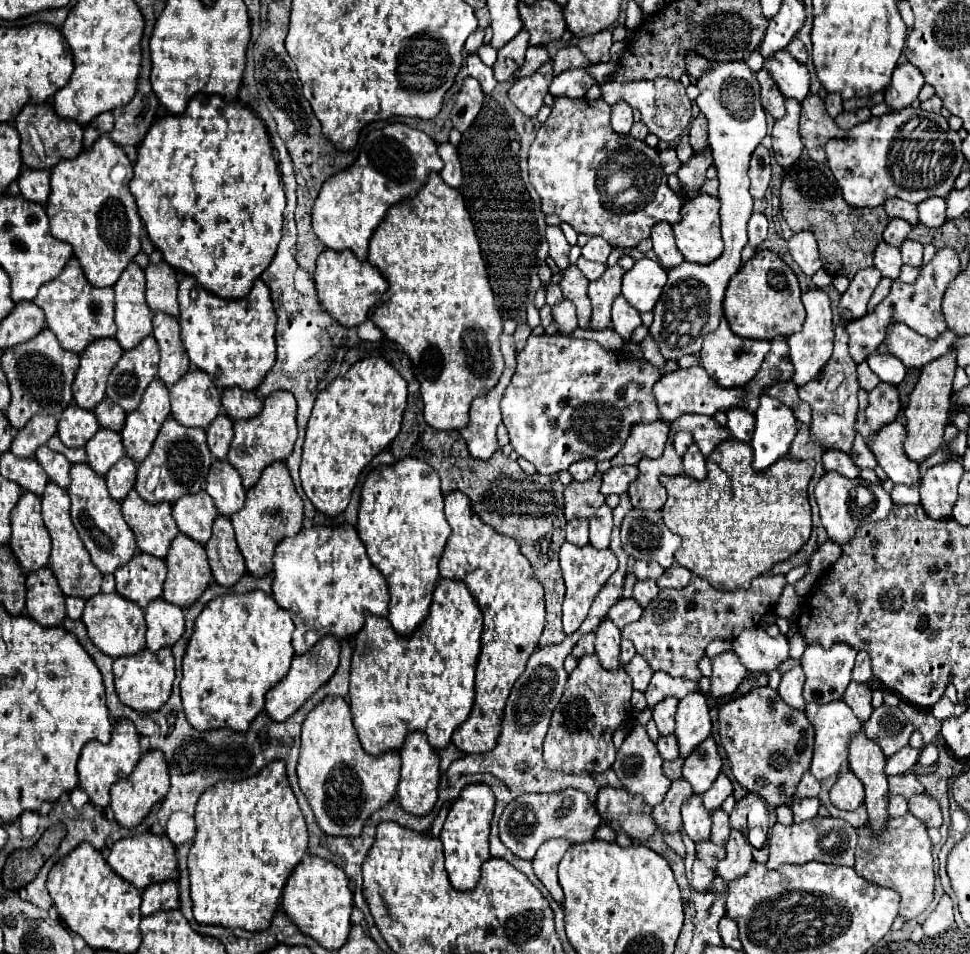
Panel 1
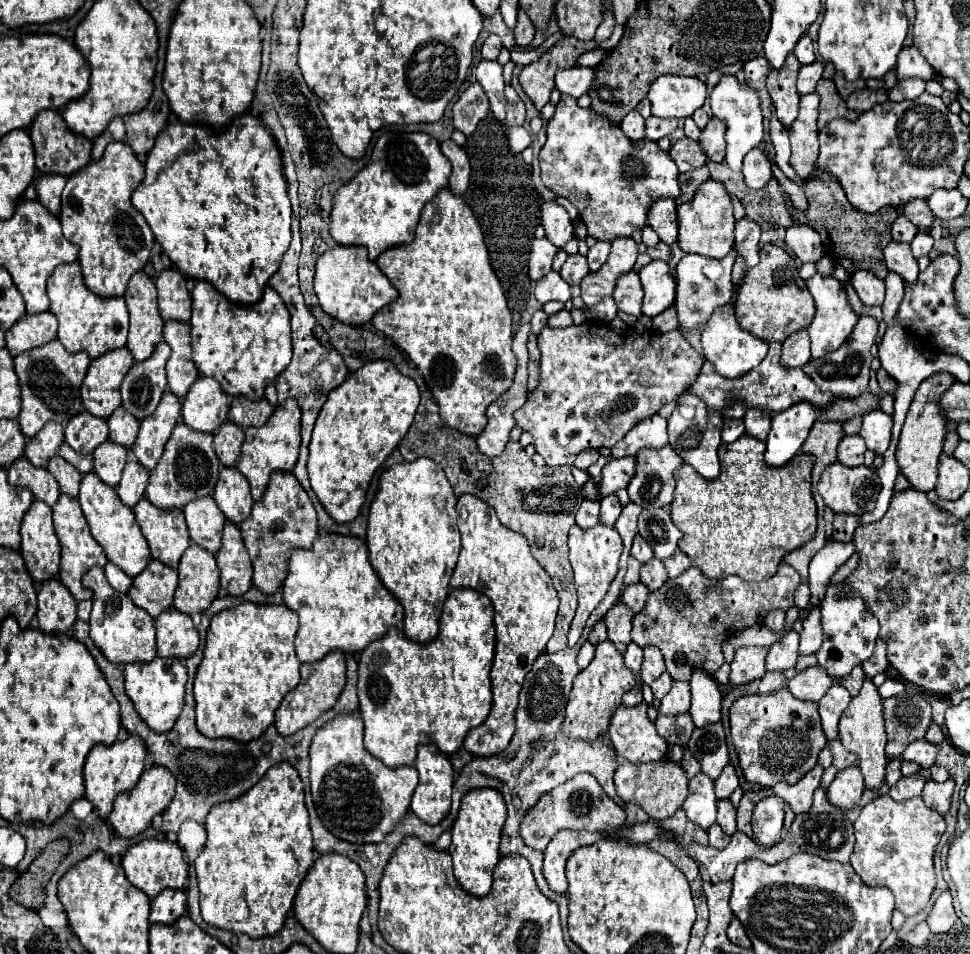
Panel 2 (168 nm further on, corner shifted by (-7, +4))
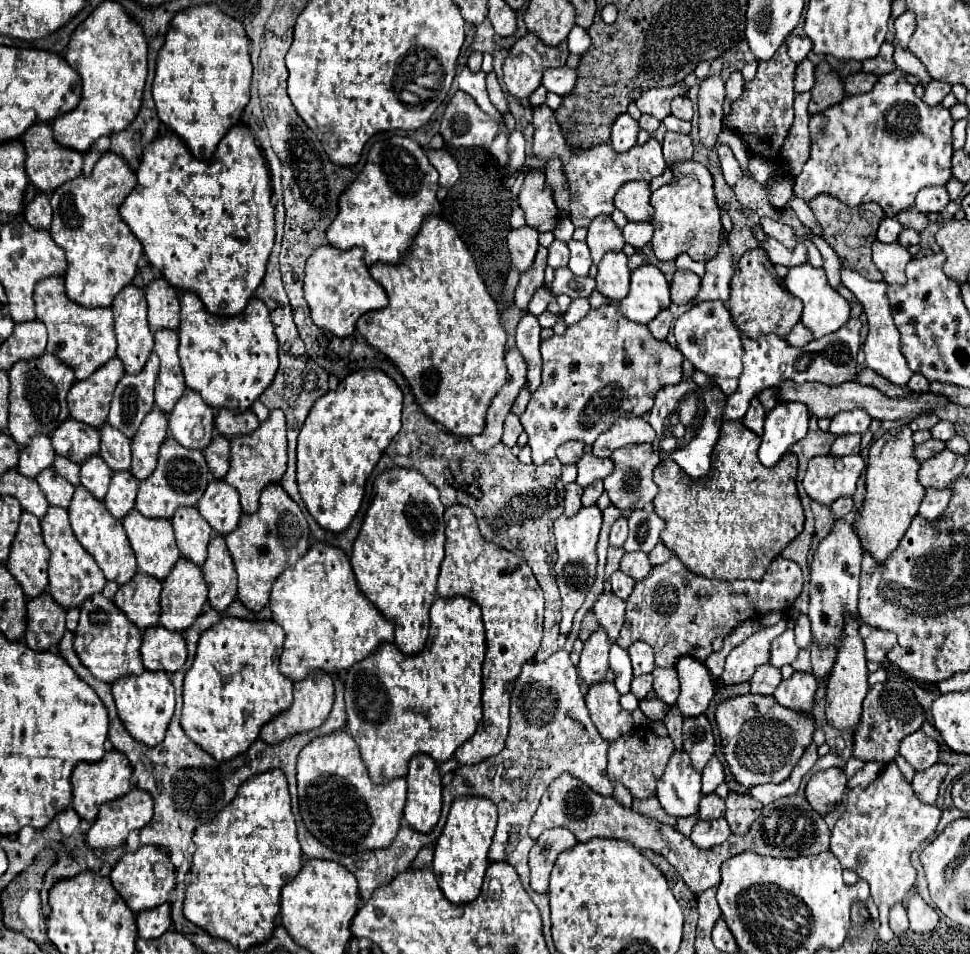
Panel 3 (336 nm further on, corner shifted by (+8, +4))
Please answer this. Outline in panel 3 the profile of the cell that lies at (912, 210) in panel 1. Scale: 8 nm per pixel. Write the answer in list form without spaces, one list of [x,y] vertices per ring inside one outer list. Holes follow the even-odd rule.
[[[915,207],[911,209],[905,209],[905,211],[899,211],[897,213],[897,221],[903,225],[903,227],[911,227],[915,231],[923,231],[927,227],[927,215],[919,213]]]

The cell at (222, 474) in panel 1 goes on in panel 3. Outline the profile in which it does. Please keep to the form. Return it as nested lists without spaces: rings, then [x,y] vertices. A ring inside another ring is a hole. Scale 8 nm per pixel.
[[[215,479],[207,485],[201,501],[197,503],[199,513],[215,529],[215,533],[231,533],[241,517],[239,493],[223,479]]]

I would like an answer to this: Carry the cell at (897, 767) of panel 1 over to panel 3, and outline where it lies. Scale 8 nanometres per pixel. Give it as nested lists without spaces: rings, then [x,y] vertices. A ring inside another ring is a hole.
[[[915,731],[911,735],[907,735],[901,741],[899,747],[899,755],[915,769],[915,771],[923,771],[927,767],[931,767],[933,763],[937,763],[937,753],[939,753],[939,745],[933,739],[927,739],[921,731]]]

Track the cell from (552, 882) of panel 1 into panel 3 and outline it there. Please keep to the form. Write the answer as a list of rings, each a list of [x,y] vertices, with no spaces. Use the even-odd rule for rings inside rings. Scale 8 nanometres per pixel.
[[[547,829],[535,841],[529,853],[529,867],[531,867],[531,887],[537,893],[547,893],[549,889],[549,875],[557,855],[575,845],[573,833],[569,829]]]

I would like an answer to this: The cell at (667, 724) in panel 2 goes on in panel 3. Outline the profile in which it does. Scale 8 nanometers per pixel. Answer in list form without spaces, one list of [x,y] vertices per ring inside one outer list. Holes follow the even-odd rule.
[[[643,699],[643,701],[639,701],[639,709],[645,713],[645,717],[649,721],[653,721],[653,723],[661,721],[663,723],[667,713],[671,711],[671,705],[665,705],[665,703],[657,701],[657,699]]]

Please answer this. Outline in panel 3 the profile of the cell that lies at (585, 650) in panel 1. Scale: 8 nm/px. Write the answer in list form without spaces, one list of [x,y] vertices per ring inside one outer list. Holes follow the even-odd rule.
[[[589,611],[589,613],[583,617],[581,631],[579,631],[579,639],[581,639],[581,641],[587,641],[587,639],[589,639],[589,635],[591,635],[591,633],[595,633],[597,629],[599,629],[599,623],[597,623],[597,619],[593,617],[593,613]]]

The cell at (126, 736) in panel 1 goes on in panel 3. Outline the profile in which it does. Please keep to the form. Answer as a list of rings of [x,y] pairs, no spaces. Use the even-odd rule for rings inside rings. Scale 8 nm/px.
[[[111,749],[105,753],[105,757],[97,763],[77,763],[73,773],[71,773],[71,787],[73,787],[73,803],[71,807],[77,811],[77,815],[87,821],[93,823],[99,807],[103,803],[109,803],[121,795],[125,795],[131,789],[131,765],[129,759],[125,757],[125,753]]]

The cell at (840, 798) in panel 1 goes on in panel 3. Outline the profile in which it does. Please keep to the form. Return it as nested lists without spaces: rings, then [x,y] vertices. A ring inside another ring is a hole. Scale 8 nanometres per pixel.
[[[831,767],[827,771],[815,773],[809,779],[805,795],[817,813],[827,815],[841,803],[845,791],[847,791],[847,777],[843,769]]]

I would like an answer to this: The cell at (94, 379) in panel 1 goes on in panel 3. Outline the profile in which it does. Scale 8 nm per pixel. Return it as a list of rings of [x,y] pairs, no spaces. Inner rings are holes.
[[[113,357],[87,379],[75,381],[67,393],[71,417],[99,429],[107,421],[113,389],[123,375],[121,359]]]

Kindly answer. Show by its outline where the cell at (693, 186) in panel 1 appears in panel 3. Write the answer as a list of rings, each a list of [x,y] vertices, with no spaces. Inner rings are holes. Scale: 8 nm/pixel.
[[[709,75],[699,89],[699,137],[705,147],[715,147],[723,129],[725,83],[721,77]]]

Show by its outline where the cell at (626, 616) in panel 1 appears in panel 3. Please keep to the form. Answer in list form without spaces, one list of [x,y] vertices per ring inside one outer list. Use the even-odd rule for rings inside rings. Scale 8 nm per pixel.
[[[615,571],[615,573],[609,577],[609,583],[611,583],[613,593],[615,593],[617,597],[621,597],[623,601],[629,599],[629,595],[633,593],[633,585],[635,585],[635,581],[633,581],[631,577],[627,577],[625,573],[621,573],[621,571]]]

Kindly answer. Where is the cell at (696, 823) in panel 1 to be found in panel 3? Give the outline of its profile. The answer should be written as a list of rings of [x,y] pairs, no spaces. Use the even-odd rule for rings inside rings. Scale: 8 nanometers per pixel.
[[[675,751],[657,783],[661,807],[673,817],[691,817],[699,811],[701,797],[701,775],[693,769],[685,751]]]

